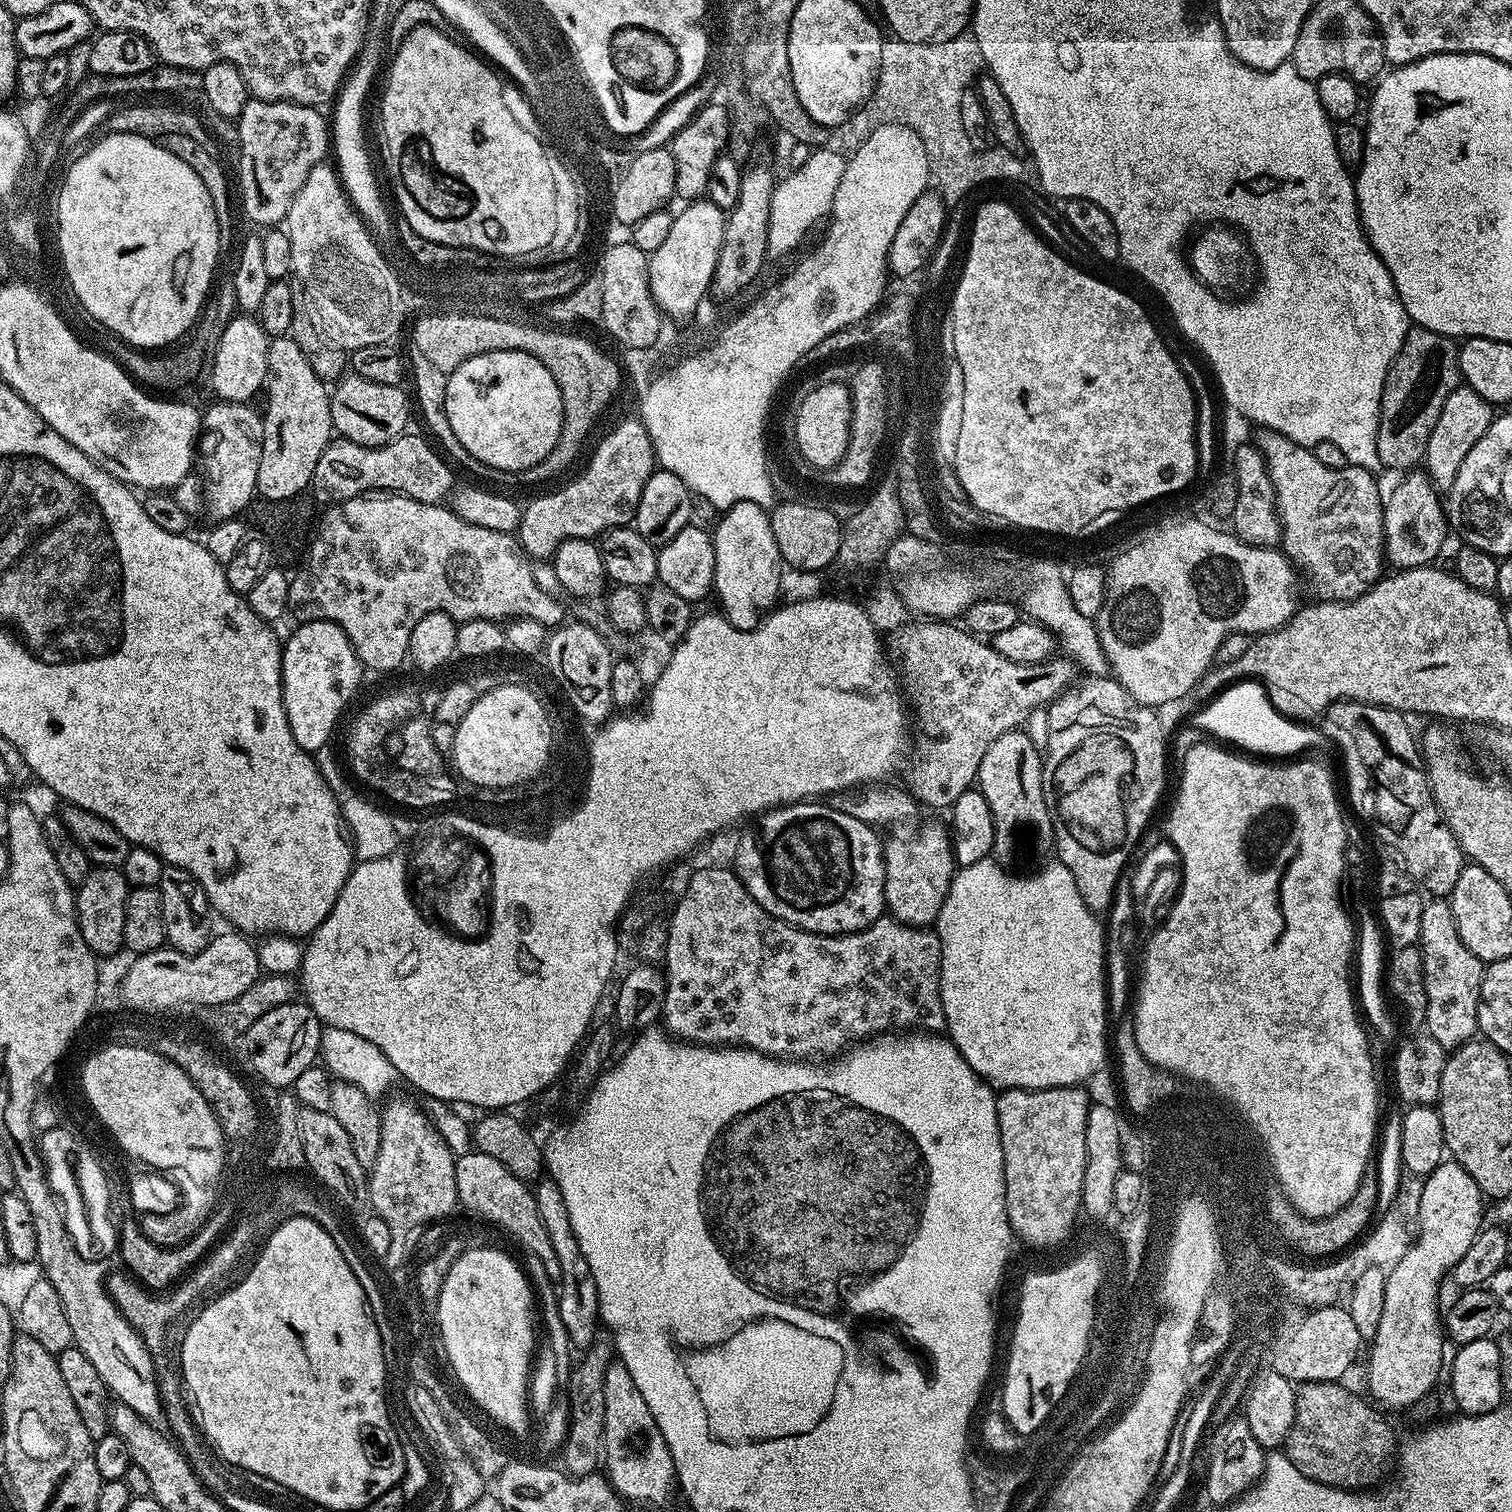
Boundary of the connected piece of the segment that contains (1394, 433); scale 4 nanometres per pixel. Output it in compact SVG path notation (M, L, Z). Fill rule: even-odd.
M1409 327L1404 344L1390 366L1380 399L1376 445L1378 458L1385 469L1412 470L1423 461L1438 414L1442 414L1446 398L1450 398L1452 391L1461 384L1457 341L1430 328Z

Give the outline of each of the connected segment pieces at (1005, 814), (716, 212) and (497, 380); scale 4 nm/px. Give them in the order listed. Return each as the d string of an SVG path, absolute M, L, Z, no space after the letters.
M1024 730L1004 732L993 740L986 750L980 763L978 777L978 790L986 798L990 806L990 814L994 818L994 842L992 852L995 859L1005 866L1012 864L1032 864L1043 861L1049 851L1054 848L1054 816L1050 811L1050 800L1046 793L1044 783L1044 766L1042 763L1041 749L1036 749L1036 744L1024 733Z
M707 198L693 200L683 205L684 209L673 215L670 234L658 250L651 253L648 262L648 281L652 297L656 307L660 309L665 317L673 316L680 320L691 317L696 307L704 300L704 295L709 295L712 281L716 275L716 264L720 261L720 250L724 247L724 225L726 219L725 209L714 206L712 201Z
M525 352L478 354L448 373L444 413L450 430L478 462L499 472L521 472L546 458L564 421L560 384Z

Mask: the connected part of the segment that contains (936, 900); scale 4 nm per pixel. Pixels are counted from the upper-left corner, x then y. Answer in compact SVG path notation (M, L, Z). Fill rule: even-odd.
M924 824L913 836L905 840L892 840L883 845L884 850L884 903L887 911L901 924L913 926L935 925L942 910L942 902L952 885L952 878L958 871L955 856L952 855L952 838L947 827L940 824Z

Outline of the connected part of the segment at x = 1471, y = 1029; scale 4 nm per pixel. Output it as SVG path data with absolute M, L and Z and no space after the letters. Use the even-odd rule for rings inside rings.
M1432 898L1425 903L1420 915L1418 947L1422 954L1424 989L1428 999L1424 1019L1427 1035L1434 1037L1446 1050L1458 1048L1478 1032L1478 1002L1485 961L1466 950L1466 942L1462 942L1454 922L1452 905L1444 898Z

